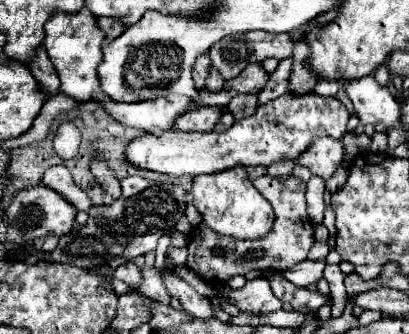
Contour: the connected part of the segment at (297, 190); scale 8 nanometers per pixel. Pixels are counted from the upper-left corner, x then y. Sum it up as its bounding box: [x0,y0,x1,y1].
[185,176,315,284]

